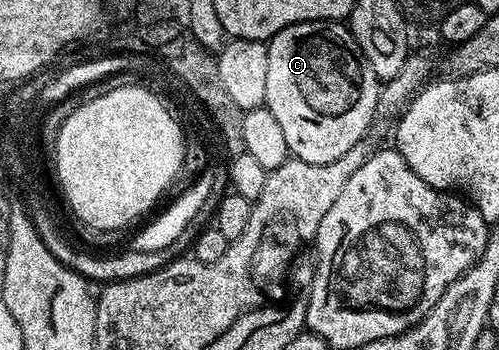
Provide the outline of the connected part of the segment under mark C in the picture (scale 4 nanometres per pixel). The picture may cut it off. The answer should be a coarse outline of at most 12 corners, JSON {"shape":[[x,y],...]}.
{"shape":[[351,29],[267,42],[264,105],[297,161],[365,140],[381,82]]}

